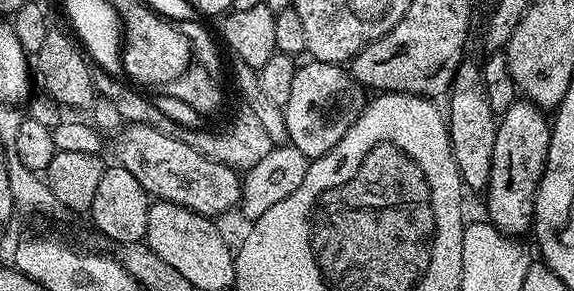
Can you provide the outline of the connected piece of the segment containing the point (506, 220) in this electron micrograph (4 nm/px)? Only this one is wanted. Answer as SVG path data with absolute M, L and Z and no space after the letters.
M515 100L497 119L498 131L496 132L496 144L492 148L490 185L486 187L484 197L486 197L486 206L490 209L489 221L494 223L501 231L505 231L512 236L520 236L522 235L520 233L524 230L529 231L534 221L534 197L546 167L550 131L552 129L551 119L545 118L542 114L545 114L543 107L534 105L532 101Z

